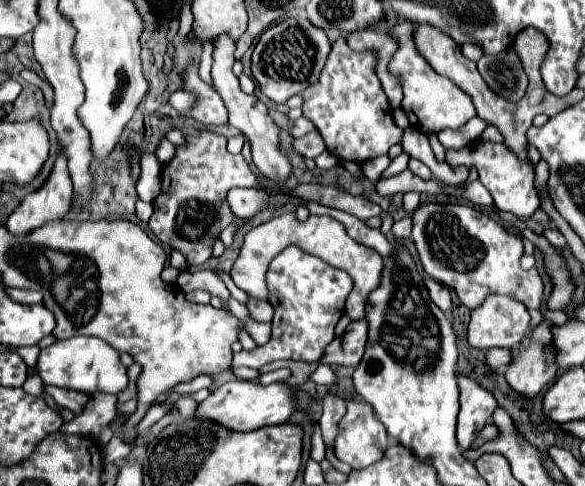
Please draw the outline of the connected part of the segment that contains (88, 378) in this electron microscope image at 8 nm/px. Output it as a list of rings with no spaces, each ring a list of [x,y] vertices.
[[[71,337],[65,341],[55,341],[53,345],[41,349],[37,371],[45,385],[75,389],[87,395],[93,395],[99,391],[119,395],[129,385],[127,369],[121,365],[119,353],[111,345],[107,345],[103,339],[97,339],[97,337]]]

